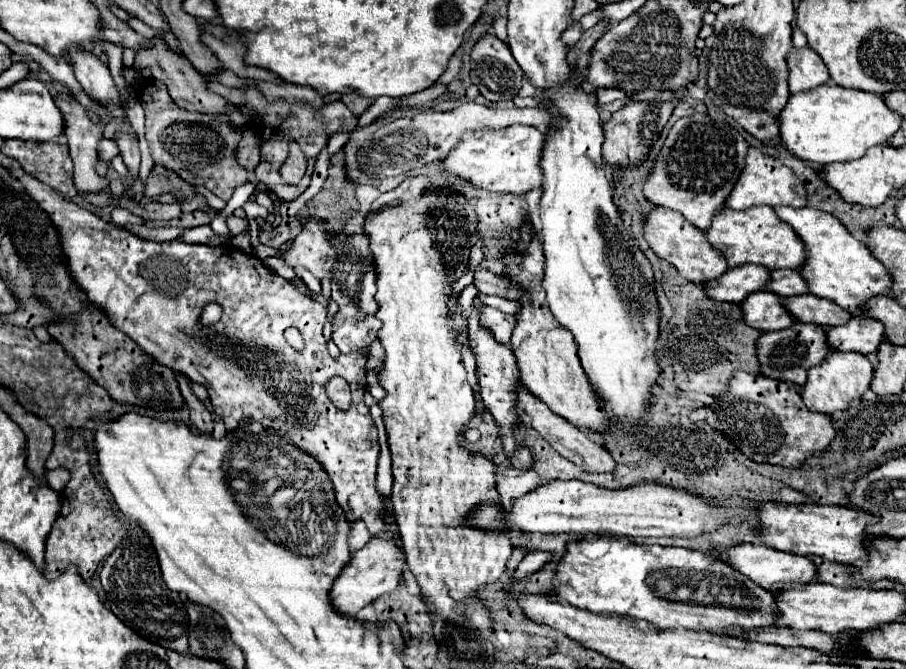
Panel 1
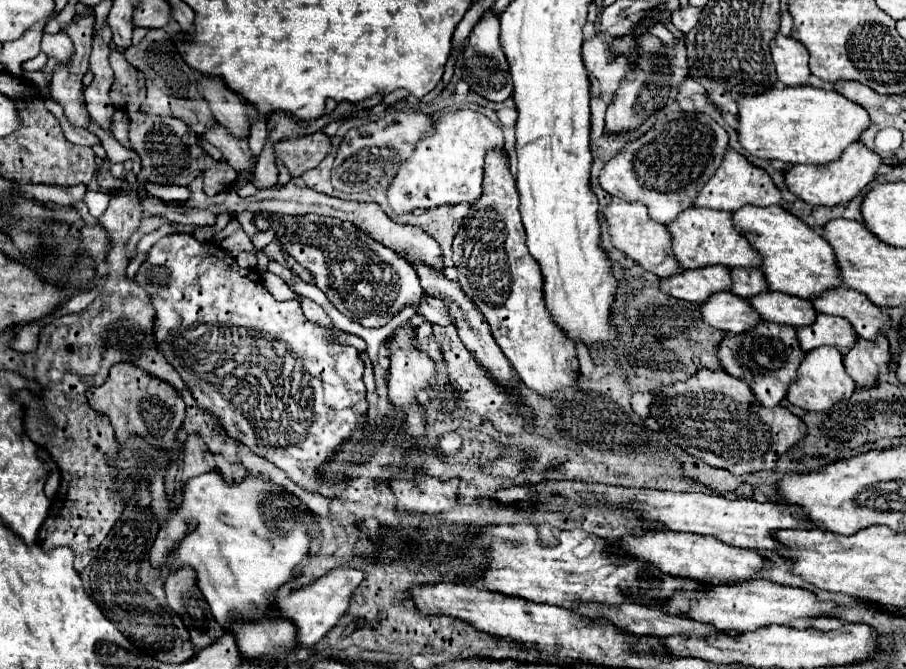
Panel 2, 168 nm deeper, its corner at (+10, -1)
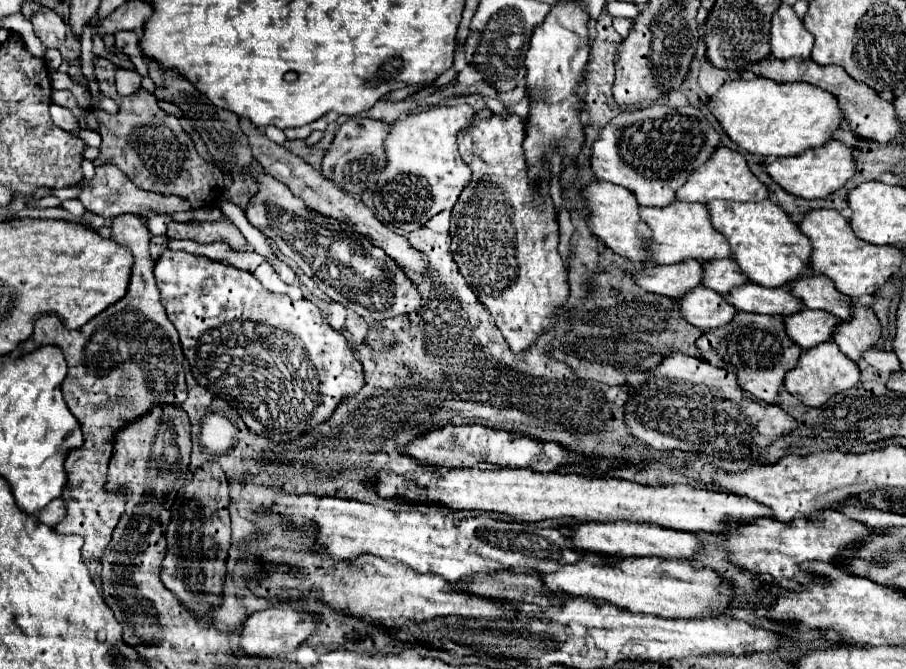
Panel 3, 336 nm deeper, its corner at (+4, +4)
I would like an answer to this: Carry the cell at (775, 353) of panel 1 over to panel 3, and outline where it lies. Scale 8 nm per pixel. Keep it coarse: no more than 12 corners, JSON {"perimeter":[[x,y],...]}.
{"perimeter":[[737,313],[703,331],[701,361],[775,401],[801,347],[783,317]]}

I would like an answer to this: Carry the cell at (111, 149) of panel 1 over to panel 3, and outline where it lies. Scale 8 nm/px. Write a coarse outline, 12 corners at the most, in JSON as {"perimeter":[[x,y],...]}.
{"perimeter":[[51,103],[49,113],[57,127],[73,131],[79,127],[73,113]]}

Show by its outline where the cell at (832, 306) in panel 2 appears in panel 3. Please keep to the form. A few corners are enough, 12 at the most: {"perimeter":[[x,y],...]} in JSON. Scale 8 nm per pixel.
{"perimeter":[[805,275],[787,283],[809,309],[851,319],[851,299],[829,277]]}

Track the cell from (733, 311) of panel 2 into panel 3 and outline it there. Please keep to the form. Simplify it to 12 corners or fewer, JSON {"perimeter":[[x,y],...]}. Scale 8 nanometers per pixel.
{"perimeter":[[699,285],[679,299],[679,313],[693,327],[723,327],[735,307]]}

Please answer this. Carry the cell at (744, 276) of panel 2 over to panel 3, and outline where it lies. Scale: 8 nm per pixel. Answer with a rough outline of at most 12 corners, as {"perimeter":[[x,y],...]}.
{"perimeter":[[731,259],[703,261],[703,283],[725,295],[747,277]]}

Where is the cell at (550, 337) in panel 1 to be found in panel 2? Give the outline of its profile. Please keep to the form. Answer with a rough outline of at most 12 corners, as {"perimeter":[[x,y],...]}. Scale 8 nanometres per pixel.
{"perimeter":[[509,162],[453,238],[457,284],[537,394],[577,384],[549,318]]}

